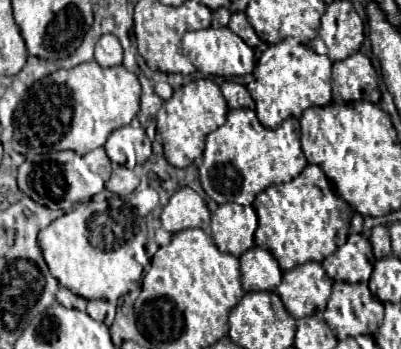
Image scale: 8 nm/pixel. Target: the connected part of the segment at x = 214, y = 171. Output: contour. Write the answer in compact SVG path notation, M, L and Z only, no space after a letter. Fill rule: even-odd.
M232 109L222 127L206 137L206 149L200 165L200 183L216 203L252 205L254 197L270 185L292 181L308 165L302 147L298 121L286 119L276 129L262 127L252 109Z

